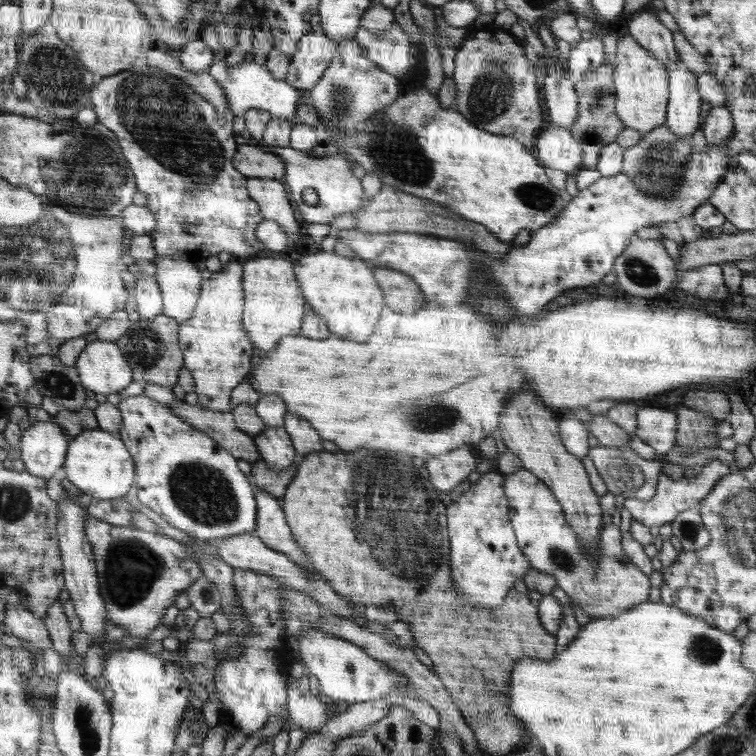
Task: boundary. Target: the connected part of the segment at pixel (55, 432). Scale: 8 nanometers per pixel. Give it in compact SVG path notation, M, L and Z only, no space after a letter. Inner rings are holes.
M53 417L49 422L40 421L31 426L25 432L21 442L21 458L26 463L28 471L33 472L34 475L49 479L58 470L65 468L72 441L66 430L56 420L53 420Z

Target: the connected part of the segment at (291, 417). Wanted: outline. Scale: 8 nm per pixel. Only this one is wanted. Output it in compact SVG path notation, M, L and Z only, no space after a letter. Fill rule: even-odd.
M287 412L283 427L292 438L298 456L323 450L323 439L318 435L318 432L308 424L308 420L304 420L304 418L296 416L296 414L288 414Z

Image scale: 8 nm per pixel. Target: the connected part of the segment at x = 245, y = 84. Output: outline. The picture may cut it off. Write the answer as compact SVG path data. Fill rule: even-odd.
M220 60L214 62L209 68L209 73L217 86L224 92L224 97L228 100L229 111L240 121L243 114L250 109L262 109L268 112L272 119L287 119L295 122L296 108L300 102L310 103L309 90L299 92L286 80L274 77L265 65L256 62L242 61L238 66L226 66L226 62Z

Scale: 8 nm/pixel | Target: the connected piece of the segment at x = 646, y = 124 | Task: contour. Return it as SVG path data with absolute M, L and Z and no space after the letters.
M626 35L618 38L614 67L618 68L618 72L613 72L614 84L618 84L617 116L622 116L622 120L626 120L627 127L634 128L643 135L665 124L669 106L669 71L666 66L633 36Z

